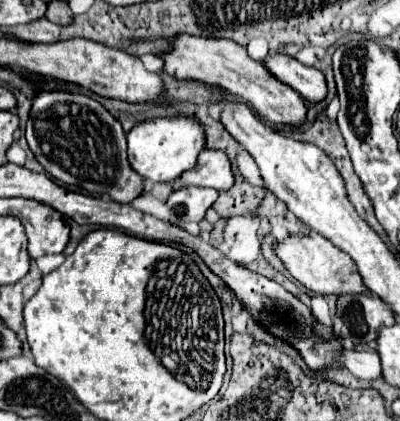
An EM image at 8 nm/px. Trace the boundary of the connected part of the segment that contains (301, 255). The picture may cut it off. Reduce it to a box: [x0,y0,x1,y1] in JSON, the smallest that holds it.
[276,233,370,295]

